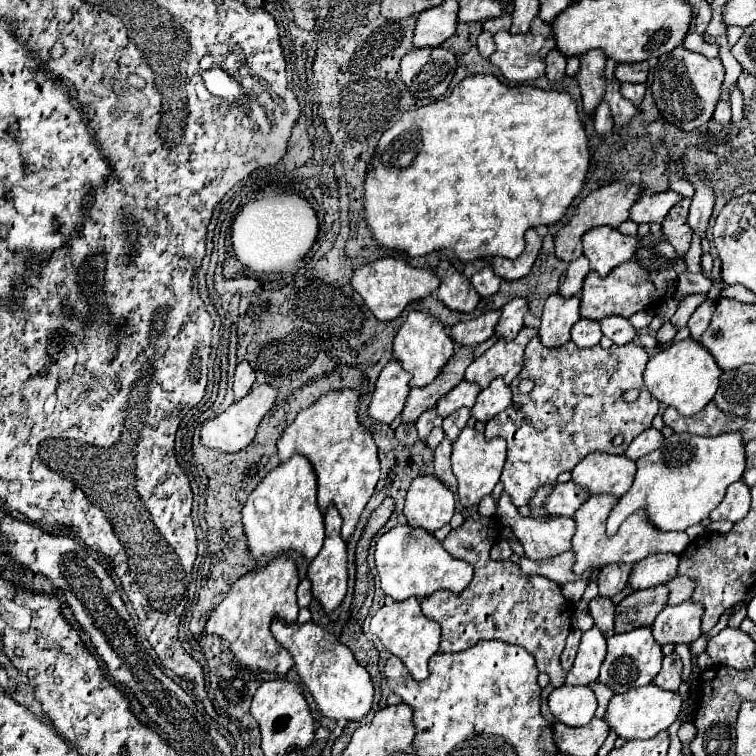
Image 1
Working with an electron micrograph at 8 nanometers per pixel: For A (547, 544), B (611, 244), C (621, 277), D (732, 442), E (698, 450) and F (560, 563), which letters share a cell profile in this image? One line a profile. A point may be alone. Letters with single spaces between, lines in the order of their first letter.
A
B
C
D E
F

